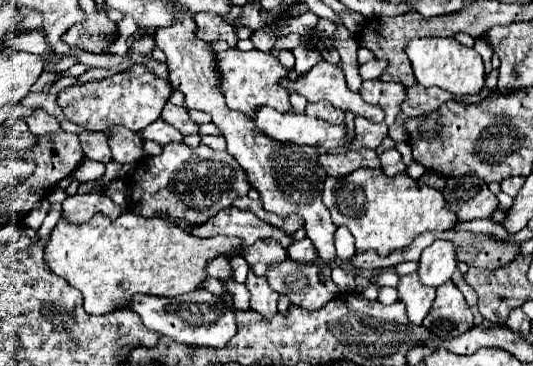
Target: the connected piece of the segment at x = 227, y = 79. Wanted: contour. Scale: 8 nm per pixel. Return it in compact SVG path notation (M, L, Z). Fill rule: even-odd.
M216 42L216 44L212 44L212 48L216 52L226 102L232 110L240 110L250 118L254 118L254 112L262 106L270 106L278 112L290 112L292 110L290 92L288 92L288 88L280 86L280 82L290 72L272 54L266 54L266 52L260 52L260 50L242 52L238 48L230 48L226 42Z

